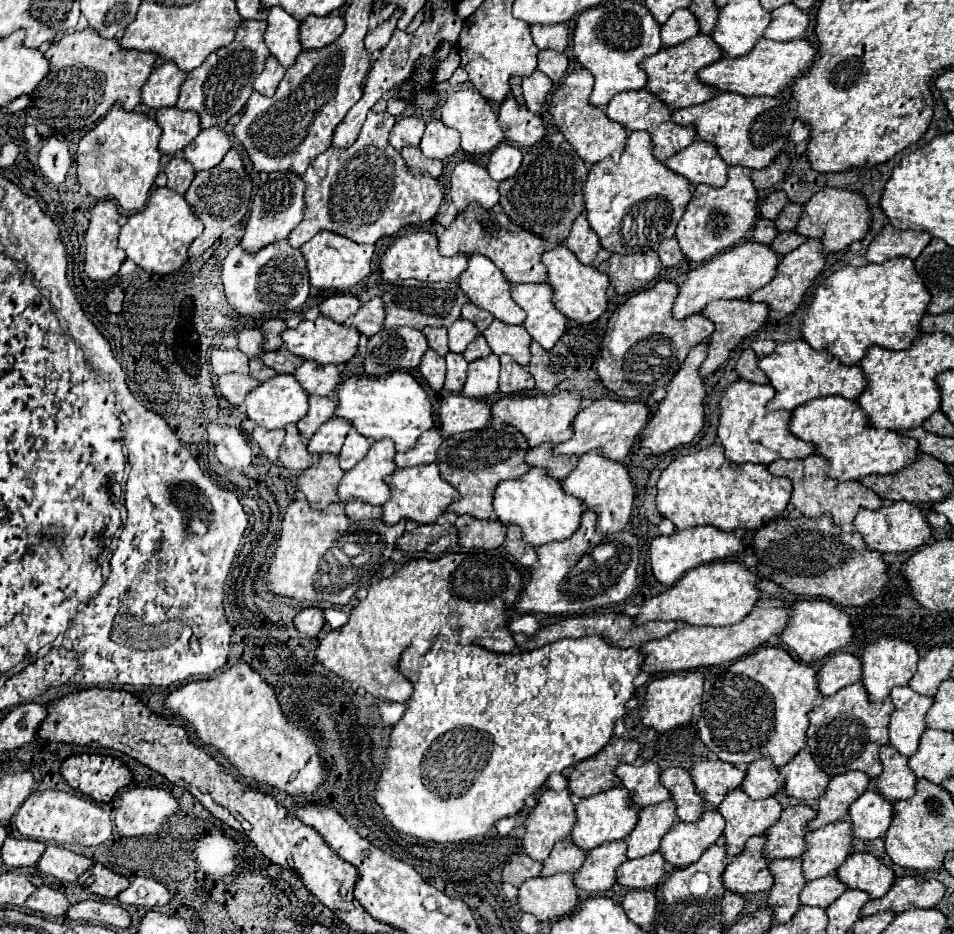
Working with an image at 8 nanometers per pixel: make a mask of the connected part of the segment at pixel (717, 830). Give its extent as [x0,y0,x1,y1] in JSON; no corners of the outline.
[660,809,724,867]

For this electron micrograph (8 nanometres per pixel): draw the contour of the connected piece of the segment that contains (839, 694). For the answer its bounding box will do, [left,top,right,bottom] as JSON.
[806,683,892,779]

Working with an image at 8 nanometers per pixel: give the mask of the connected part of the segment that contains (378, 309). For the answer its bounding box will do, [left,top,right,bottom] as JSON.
[344,297,384,337]

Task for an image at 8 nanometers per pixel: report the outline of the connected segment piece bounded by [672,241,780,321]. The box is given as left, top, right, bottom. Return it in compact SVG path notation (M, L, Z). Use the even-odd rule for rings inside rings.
M752 241L734 245L732 249L718 253L710 261L704 261L702 265L698 265L696 269L686 273L686 281L678 287L678 297L672 307L672 317L680 321L688 315L700 313L700 309L704 309L704 305L708 305L710 301L716 301L716 299L748 297L752 291L756 291L756 289L768 285L768 281L772 281L772 273L776 273L778 261L780 261L780 257L776 257L772 253L772 249L768 249L764 245L754 245Z

